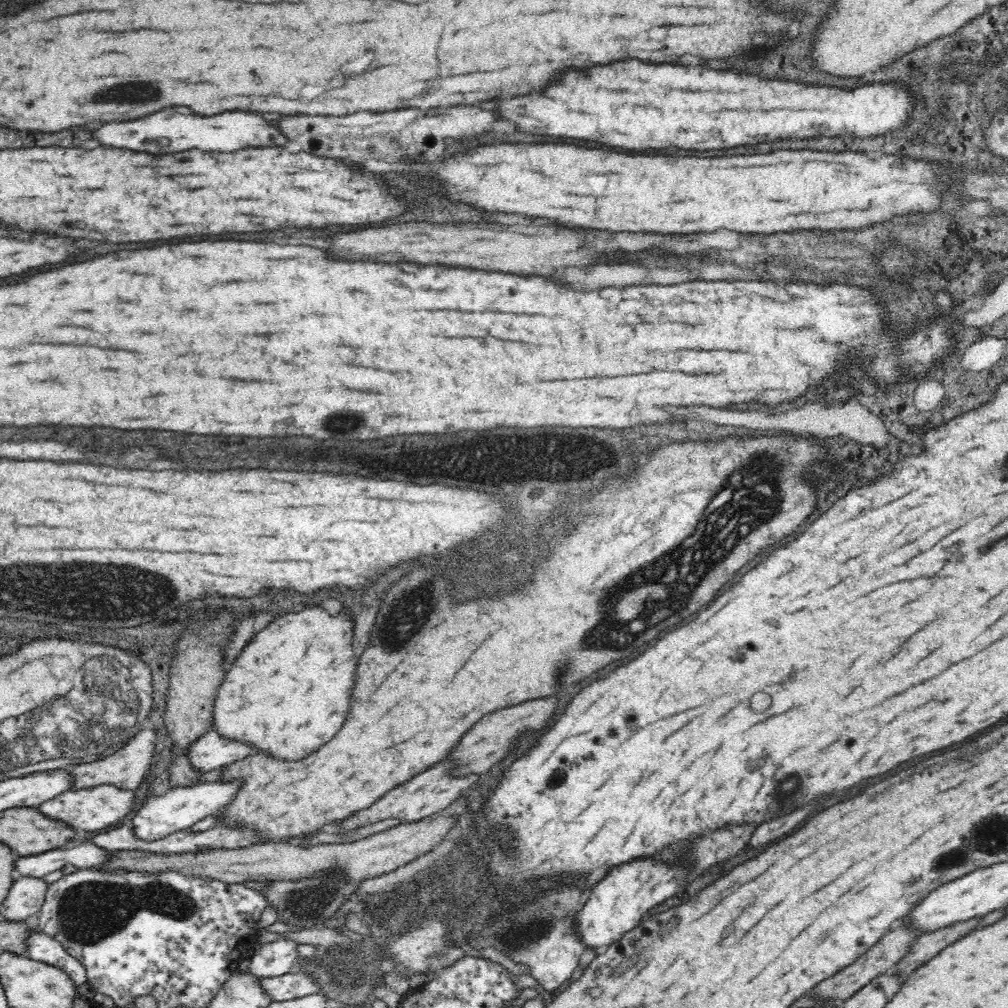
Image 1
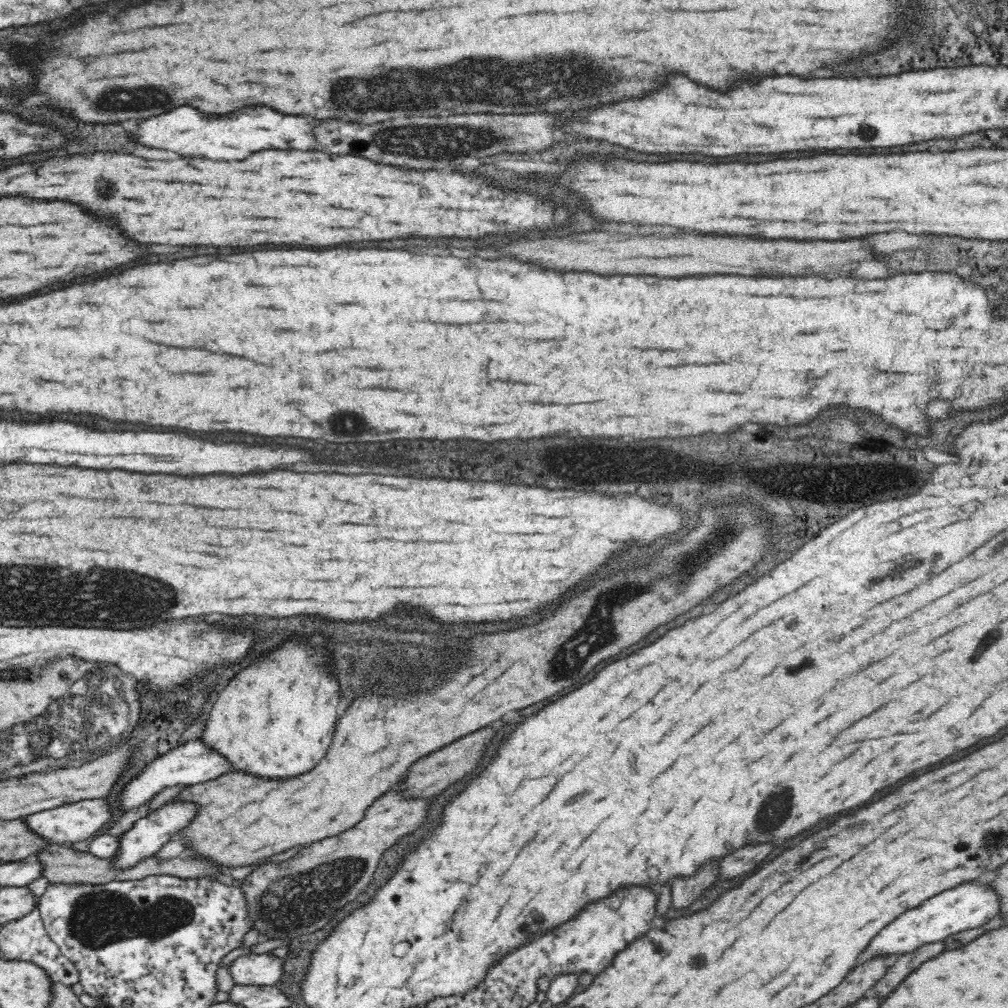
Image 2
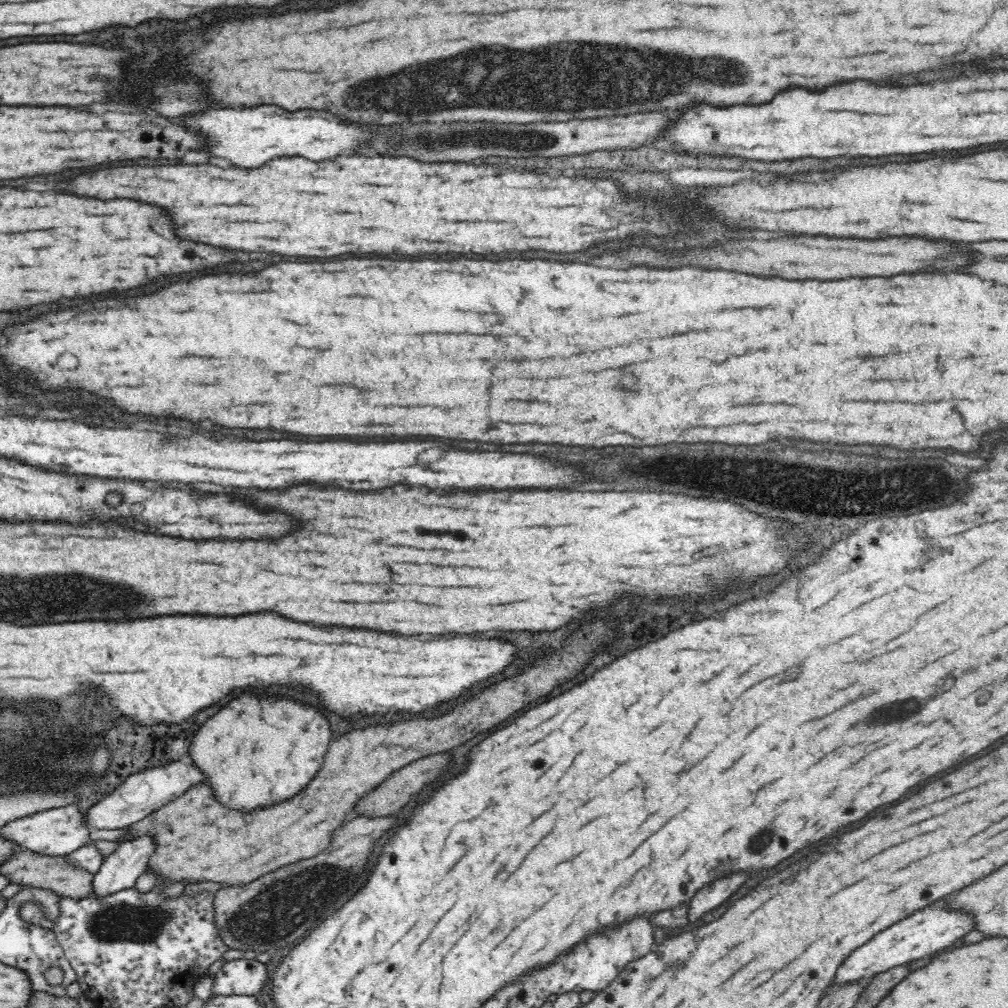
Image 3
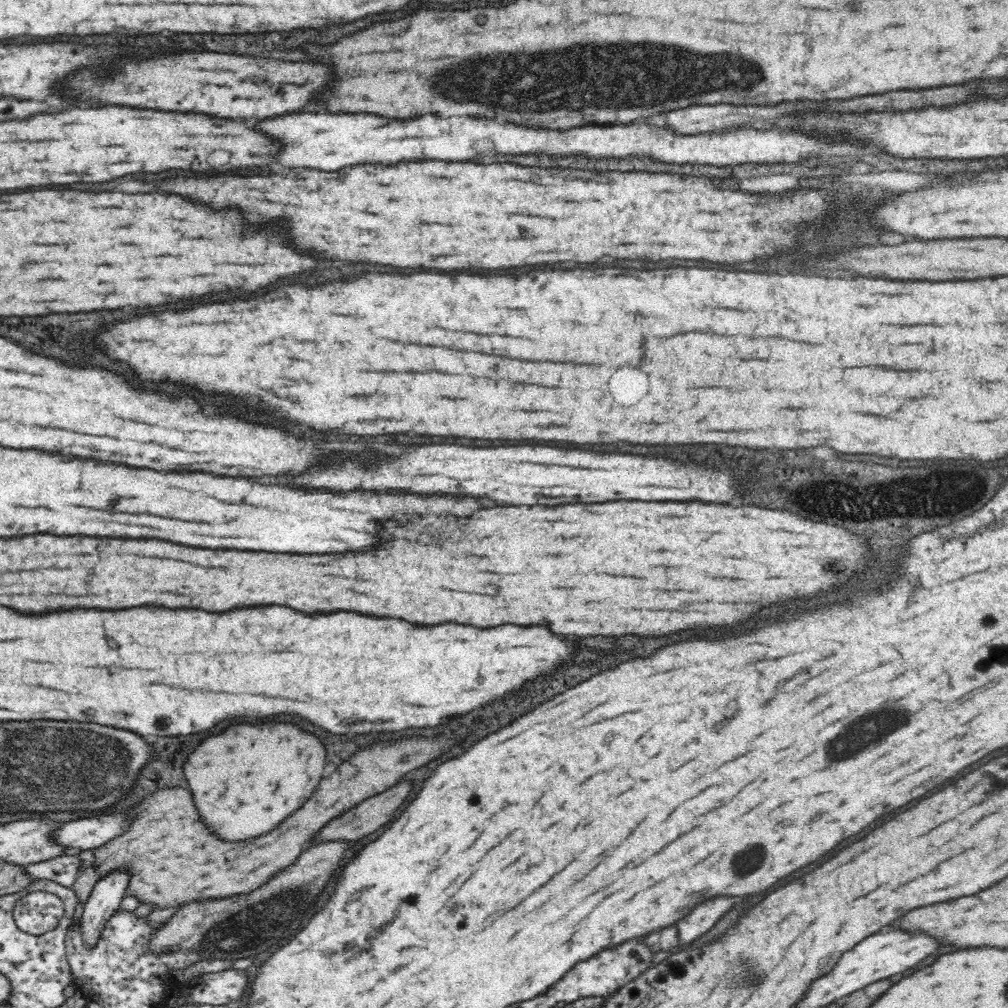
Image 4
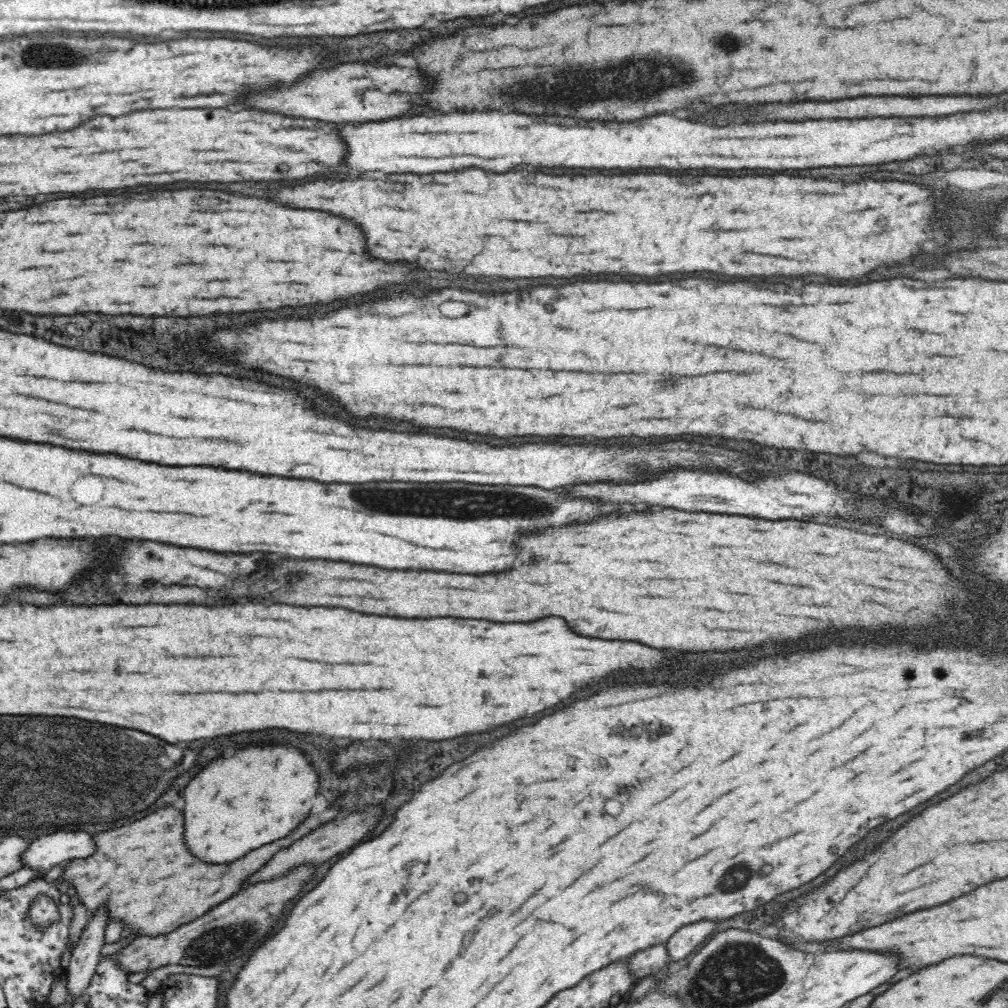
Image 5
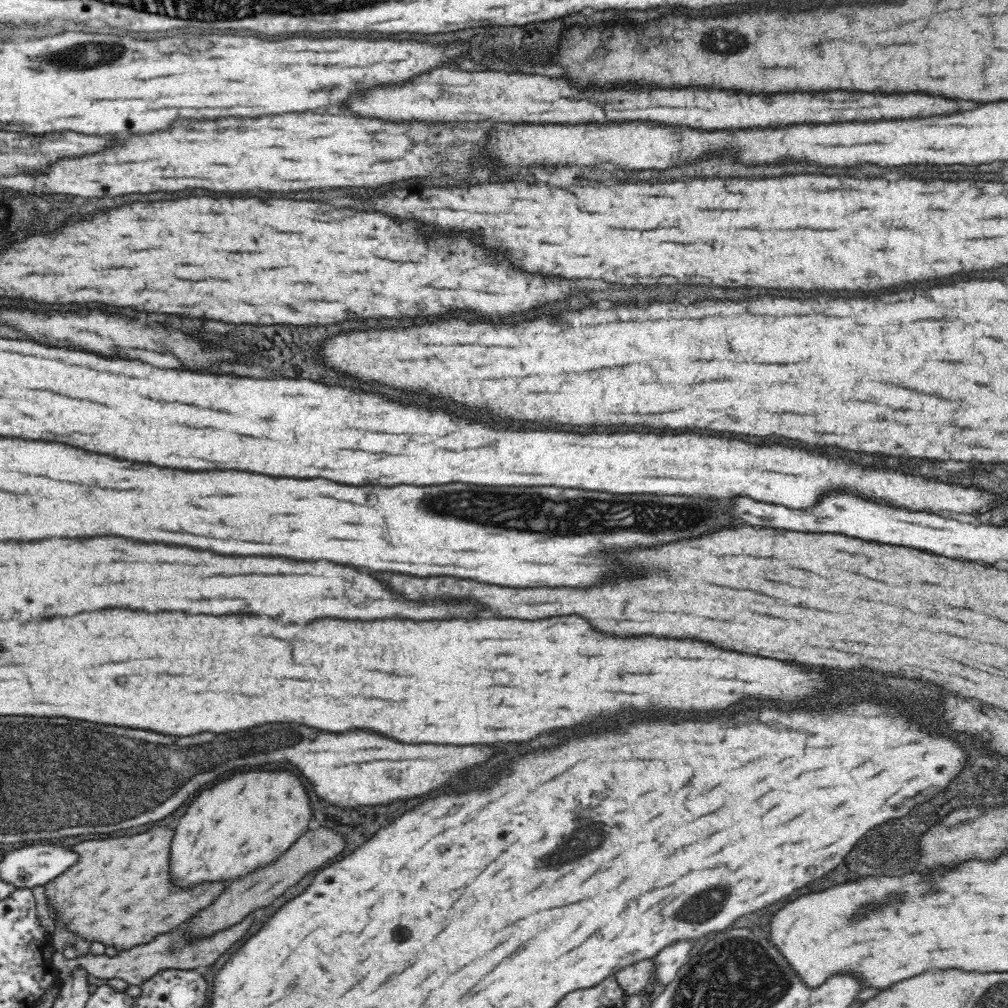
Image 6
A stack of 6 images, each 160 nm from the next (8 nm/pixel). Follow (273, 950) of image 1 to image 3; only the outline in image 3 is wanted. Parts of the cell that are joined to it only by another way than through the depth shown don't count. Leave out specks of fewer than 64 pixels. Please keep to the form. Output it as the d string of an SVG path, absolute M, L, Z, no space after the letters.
M255 959L225 962L212 978L212 996L252 996L268 980L266 965Z

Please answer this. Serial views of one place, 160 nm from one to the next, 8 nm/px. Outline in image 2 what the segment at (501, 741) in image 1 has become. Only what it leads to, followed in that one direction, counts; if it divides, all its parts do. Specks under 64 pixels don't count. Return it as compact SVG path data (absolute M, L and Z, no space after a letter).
M494 728L478 730L476 734L468 734L460 740L444 746L442 750L438 750L434 754L428 754L426 758L420 758L420 762L412 764L406 778L402 782L398 782L391 790L398 795L402 795L404 799L428 799L431 795L438 795L446 790L450 784L454 784L456 779L466 776L468 772L472 772L478 766L478 762L484 758L486 746L494 738L494 732L496 732Z

